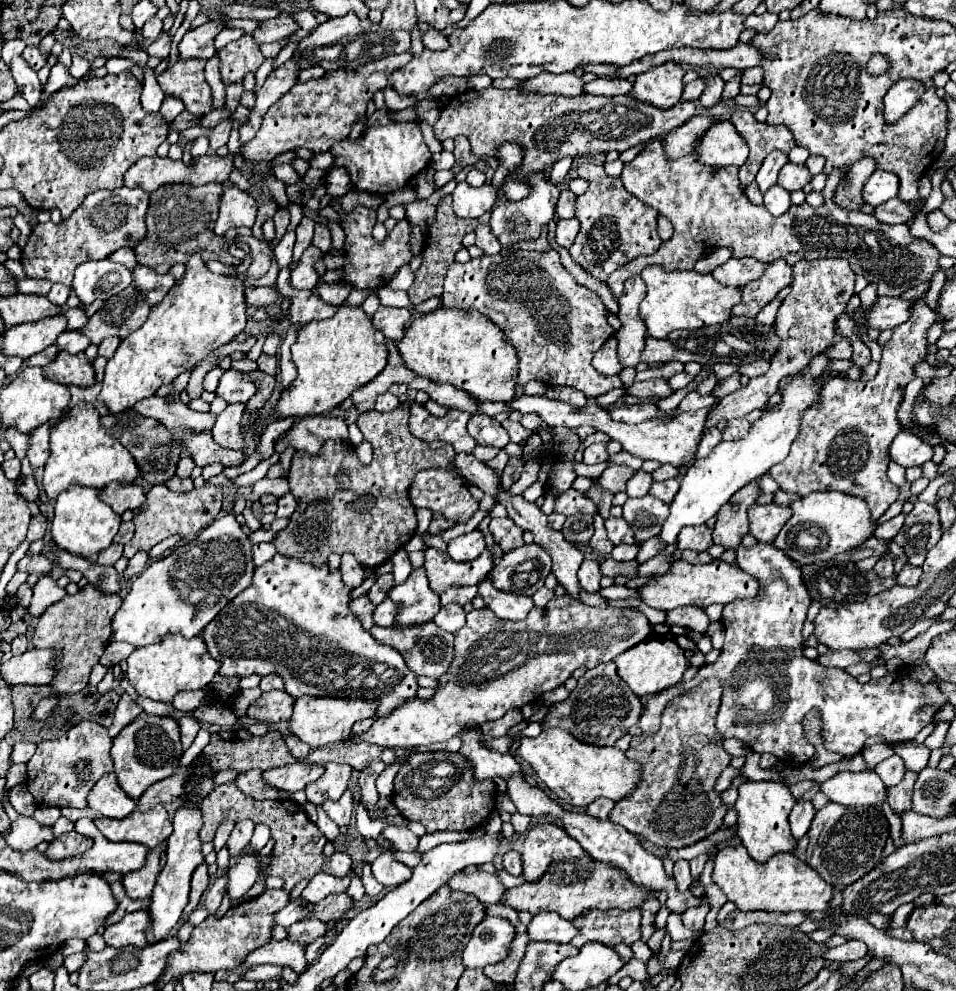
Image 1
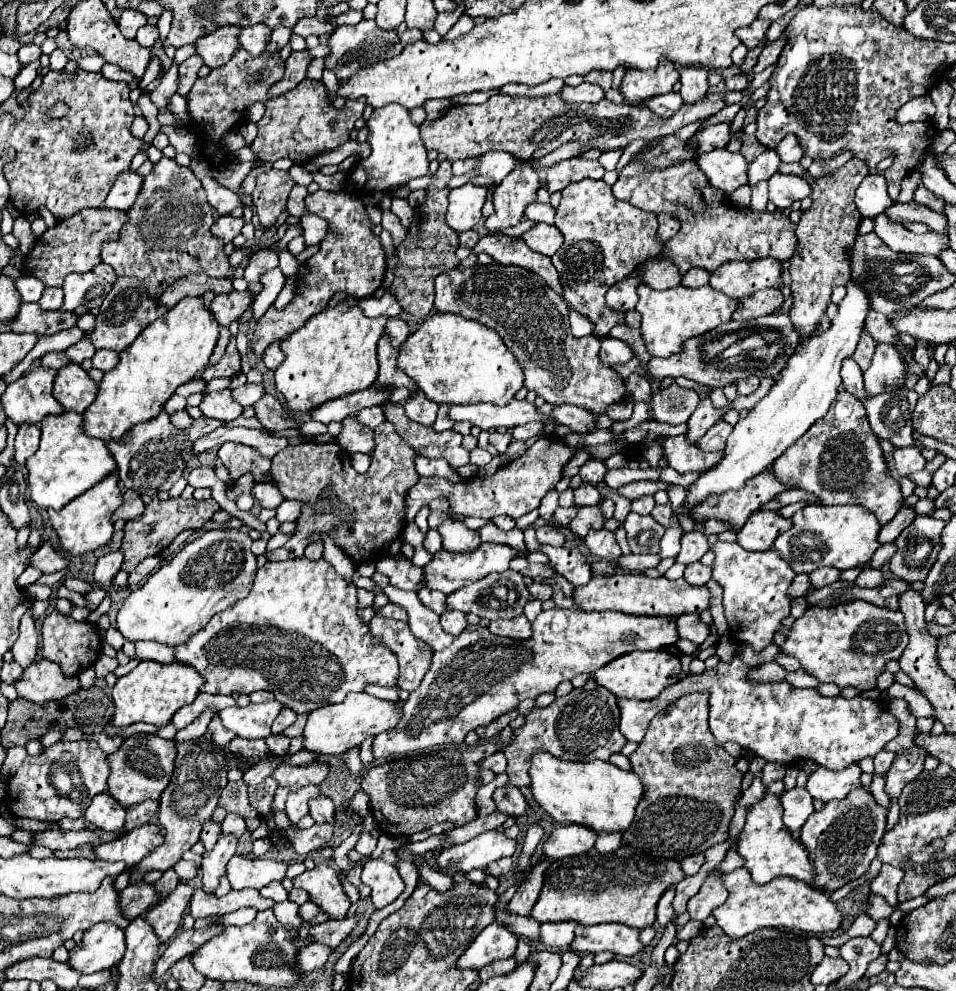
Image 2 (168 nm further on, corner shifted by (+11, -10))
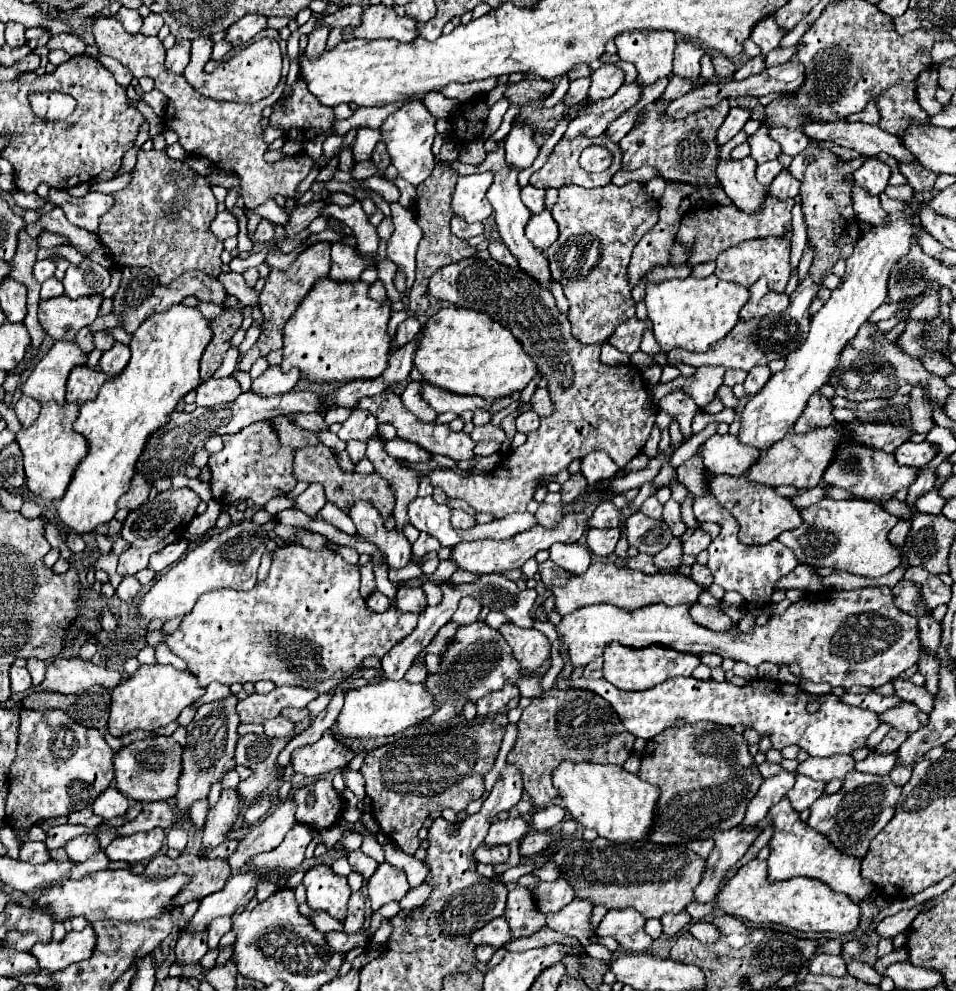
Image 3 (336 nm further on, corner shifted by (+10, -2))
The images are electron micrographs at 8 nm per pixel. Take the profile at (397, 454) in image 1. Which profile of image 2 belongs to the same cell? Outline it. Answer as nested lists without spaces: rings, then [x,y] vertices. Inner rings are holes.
[[[383,422],[375,430],[375,440],[379,444],[365,474],[353,470],[349,454],[335,442],[303,442],[287,446],[273,458],[271,476],[275,486],[285,498],[303,502],[303,514],[297,518],[297,530],[291,540],[273,552],[267,552],[267,560],[291,560],[303,556],[303,550],[309,544],[309,534],[315,530],[333,534],[337,546],[355,562],[369,562],[387,554],[385,546],[401,536],[405,528],[405,496],[407,490],[417,484],[419,474],[413,468],[415,450],[395,434],[395,426]]]

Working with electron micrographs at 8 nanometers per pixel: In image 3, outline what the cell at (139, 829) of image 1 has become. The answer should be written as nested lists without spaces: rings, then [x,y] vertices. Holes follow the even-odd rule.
[[[154,828],[150,832],[138,832],[132,836],[114,838],[104,852],[110,860],[122,860],[122,862],[134,864],[158,854],[164,840],[166,840],[166,832],[160,828]]]

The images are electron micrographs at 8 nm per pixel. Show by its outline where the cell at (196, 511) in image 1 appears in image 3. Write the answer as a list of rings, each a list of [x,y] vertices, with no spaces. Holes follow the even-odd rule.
[[[170,488],[166,492],[160,492],[154,500],[148,500],[138,510],[128,512],[124,524],[122,524],[122,538],[130,542],[130,550],[124,552],[118,560],[118,574],[130,576],[138,570],[148,566],[148,558],[162,550],[164,546],[176,542],[182,538],[186,526],[196,516],[196,508],[200,504],[200,496],[190,488]]]

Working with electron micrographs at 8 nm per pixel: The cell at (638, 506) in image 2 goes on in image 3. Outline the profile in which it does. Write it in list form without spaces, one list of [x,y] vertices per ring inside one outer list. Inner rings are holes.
[[[648,496],[640,508],[642,514],[650,516],[650,518],[660,518],[662,516],[662,504],[656,500],[656,496]]]

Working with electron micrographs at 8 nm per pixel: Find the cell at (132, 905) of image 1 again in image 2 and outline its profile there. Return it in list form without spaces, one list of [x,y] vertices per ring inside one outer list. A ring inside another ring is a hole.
[[[139,882],[139,884],[131,884],[121,892],[121,910],[127,918],[137,918],[137,914],[141,916],[143,912],[147,912],[149,908],[153,908],[155,904],[161,902],[159,892],[155,890],[153,884],[147,882]]]

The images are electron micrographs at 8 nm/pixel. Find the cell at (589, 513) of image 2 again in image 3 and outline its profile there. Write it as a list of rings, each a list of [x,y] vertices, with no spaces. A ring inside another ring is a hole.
[[[604,500],[596,506],[592,516],[588,518],[590,528],[616,528],[620,524],[620,510],[614,508],[612,502]]]

